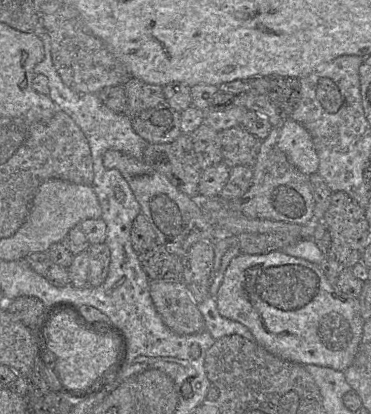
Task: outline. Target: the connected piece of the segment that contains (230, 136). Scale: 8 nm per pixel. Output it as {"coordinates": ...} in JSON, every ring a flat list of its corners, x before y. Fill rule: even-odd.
{"coordinates":[[241,126,219,132,222,162,228,167,253,167,261,147,261,140]]}

